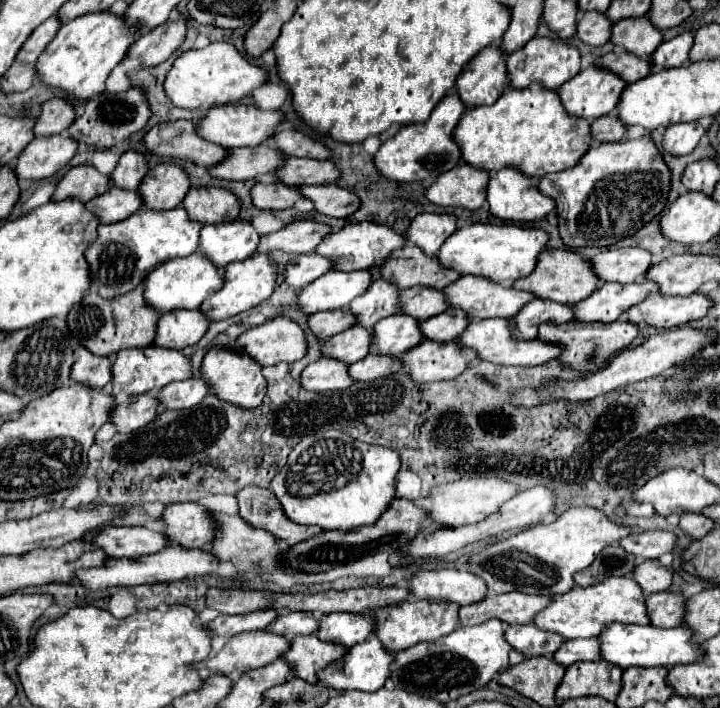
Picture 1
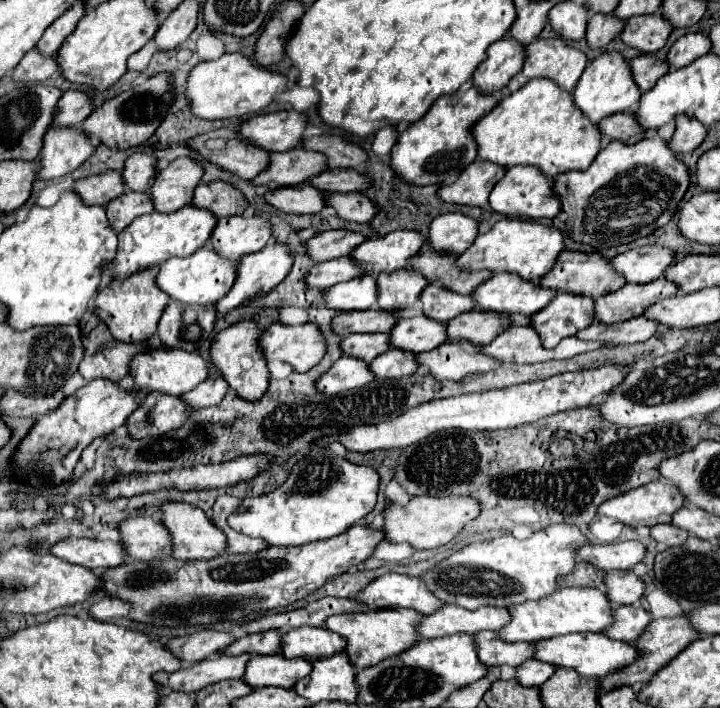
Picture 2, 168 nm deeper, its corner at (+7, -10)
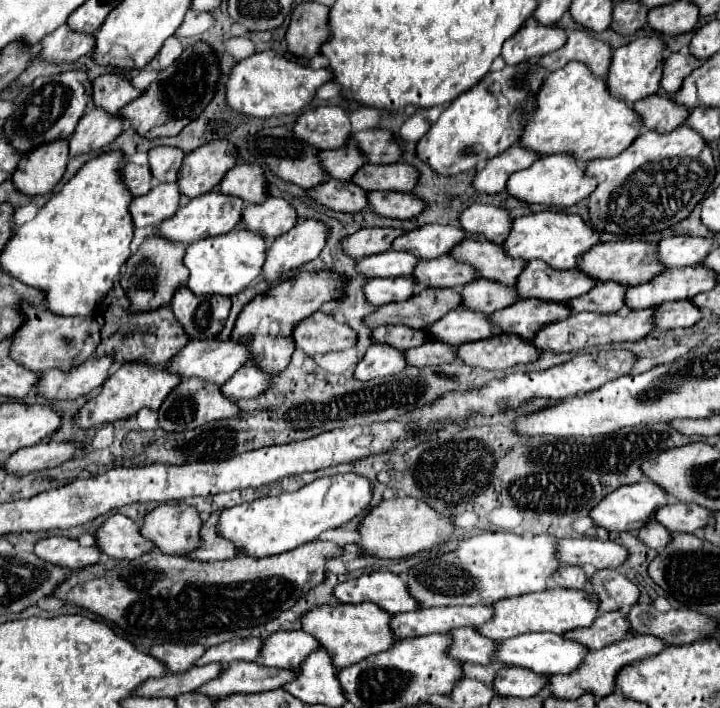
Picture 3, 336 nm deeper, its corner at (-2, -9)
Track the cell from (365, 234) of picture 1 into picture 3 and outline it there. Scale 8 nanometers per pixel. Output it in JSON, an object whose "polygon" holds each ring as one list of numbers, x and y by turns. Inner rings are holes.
{"polygon":[[427,224,397,238,393,250,411,252,421,260,431,260,449,254,459,242,463,242,463,238,467,238,467,234,463,234,461,226]]}

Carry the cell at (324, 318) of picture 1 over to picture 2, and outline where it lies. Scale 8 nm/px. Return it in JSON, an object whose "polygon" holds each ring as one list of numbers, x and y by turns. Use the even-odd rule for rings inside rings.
{"polygon":[[366,309,366,311,350,311,350,313,338,313,330,327,338,335,350,335,350,333,388,333,394,327,396,313,380,311,380,309]]}

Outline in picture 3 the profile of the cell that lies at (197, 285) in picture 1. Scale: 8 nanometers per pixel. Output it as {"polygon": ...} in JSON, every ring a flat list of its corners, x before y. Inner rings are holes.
{"polygon":[[235,228,223,236,203,238,203,242,193,242,187,246,187,254,183,258,191,276,187,288,195,294,221,294,233,296,245,290,251,282,259,280,263,274,267,242,261,232,251,232,247,228]]}

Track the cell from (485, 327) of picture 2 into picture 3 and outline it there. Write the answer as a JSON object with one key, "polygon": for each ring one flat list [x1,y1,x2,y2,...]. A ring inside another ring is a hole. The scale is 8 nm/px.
{"polygon":[[527,298,495,312,491,322,503,332,513,332,527,340,533,338,543,326,569,316,571,310,567,310,567,302,539,302,537,298]]}

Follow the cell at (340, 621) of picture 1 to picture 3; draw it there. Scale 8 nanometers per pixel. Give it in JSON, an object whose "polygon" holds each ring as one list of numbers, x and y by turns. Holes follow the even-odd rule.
{"polygon":[[279,630,263,640,259,664,295,670,313,650,319,648,319,642,303,630]]}

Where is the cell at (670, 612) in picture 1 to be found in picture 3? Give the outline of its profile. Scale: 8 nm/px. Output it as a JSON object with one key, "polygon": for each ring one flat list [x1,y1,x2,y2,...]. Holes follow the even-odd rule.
{"polygon":[[617,610,617,612,599,614,591,626,583,630,571,630,563,634,563,638,573,642,583,642,587,650,601,650,621,640,625,634,629,634,629,622,627,616,621,610]]}

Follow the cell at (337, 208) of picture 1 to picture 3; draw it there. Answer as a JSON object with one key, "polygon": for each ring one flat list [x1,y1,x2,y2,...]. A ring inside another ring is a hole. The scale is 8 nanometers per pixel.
{"polygon":[[371,192,369,204,377,214,399,220,411,220,423,212,423,198,415,198,411,192]]}

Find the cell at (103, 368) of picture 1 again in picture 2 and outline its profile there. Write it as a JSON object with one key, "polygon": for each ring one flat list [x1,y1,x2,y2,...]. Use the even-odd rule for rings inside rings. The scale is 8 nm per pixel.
{"polygon":[[94,301,90,303,86,315,82,317,80,321,80,329,82,329,82,347,84,347,84,357,82,357,82,363,78,367,78,373,86,379,86,381,92,381,92,379,110,379,112,383,118,383,120,379,124,379,128,375,128,361,132,355,136,353,142,353,148,349,150,343,132,343,132,345,126,345,126,343,120,343,116,341,108,327,98,321,98,317,94,315]]}

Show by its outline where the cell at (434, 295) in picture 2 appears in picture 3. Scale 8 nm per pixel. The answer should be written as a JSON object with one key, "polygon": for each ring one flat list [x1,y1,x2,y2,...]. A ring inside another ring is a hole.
{"polygon":[[479,278,463,286,461,296,465,308,485,314,493,314,495,310,503,310,521,300,515,298,515,290,511,290,509,286,503,286,501,282,491,282,487,278]]}

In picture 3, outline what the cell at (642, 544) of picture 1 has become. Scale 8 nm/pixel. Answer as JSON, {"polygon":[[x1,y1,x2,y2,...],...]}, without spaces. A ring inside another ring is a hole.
{"polygon":[[565,538,559,540,559,560,563,564,583,566,591,564,593,568,619,568,627,550,615,542,601,542,597,538]]}

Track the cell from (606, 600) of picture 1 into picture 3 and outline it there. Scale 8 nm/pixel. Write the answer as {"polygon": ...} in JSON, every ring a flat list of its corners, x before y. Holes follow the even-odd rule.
{"polygon":[[547,588,543,592,535,594,521,594,515,598,503,598,495,602,493,618,485,622,483,626,477,626,475,630,483,634,485,638,491,638,495,642,525,634,525,632,553,632,553,634,565,634,579,626,589,626,597,618,597,598,583,592,583,590,571,590,571,588]]}

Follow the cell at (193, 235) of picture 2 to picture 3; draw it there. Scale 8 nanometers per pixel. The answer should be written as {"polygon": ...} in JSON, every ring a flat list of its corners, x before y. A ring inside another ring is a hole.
{"polygon":[[211,190,207,194,197,196,195,200,189,200,185,206,181,206,169,220,165,220,159,226,159,232,173,242,193,244,193,242,209,238,209,236,219,236,219,234,231,232,241,222,241,216,243,216,243,200,241,198,223,194,219,190]]}

